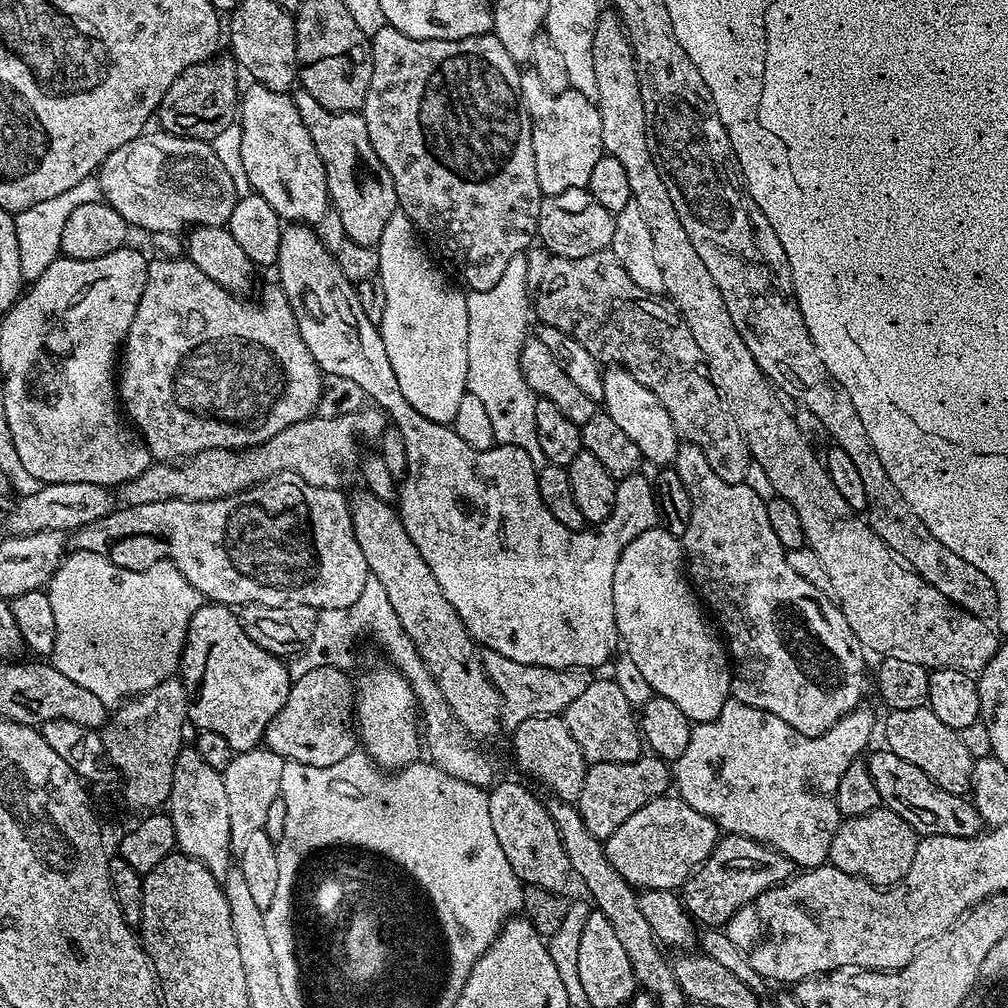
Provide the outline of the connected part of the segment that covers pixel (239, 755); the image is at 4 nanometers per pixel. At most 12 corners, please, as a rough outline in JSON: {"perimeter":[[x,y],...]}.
{"perimeter":[[237,752],[223,770],[230,842],[265,830],[277,807],[284,757]]}

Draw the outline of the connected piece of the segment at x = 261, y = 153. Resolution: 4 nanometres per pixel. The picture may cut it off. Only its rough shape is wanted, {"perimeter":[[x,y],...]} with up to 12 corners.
{"perimeter":[[249,83],[240,164],[284,222],[330,212],[322,158],[291,95]]}

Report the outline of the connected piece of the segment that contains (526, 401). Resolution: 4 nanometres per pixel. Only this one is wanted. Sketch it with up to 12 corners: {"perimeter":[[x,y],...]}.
{"perimeter":[[528,259],[469,291],[467,395],[495,438],[549,464],[519,358]]}

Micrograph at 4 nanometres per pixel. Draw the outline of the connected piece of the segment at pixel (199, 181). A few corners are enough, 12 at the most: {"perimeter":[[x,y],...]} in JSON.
{"perimeter":[[155,131],[98,169],[133,229],[227,225],[238,191],[206,140]]}

